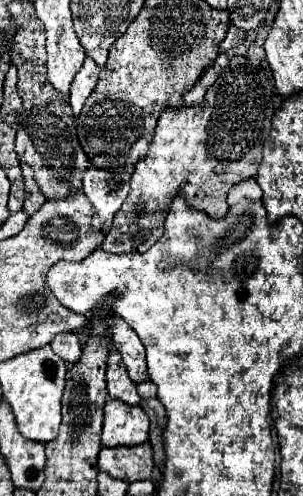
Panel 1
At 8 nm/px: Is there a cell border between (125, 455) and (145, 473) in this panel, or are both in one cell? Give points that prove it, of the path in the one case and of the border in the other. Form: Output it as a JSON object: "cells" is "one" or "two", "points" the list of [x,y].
{"cells":"one","points":[[137,461]]}

